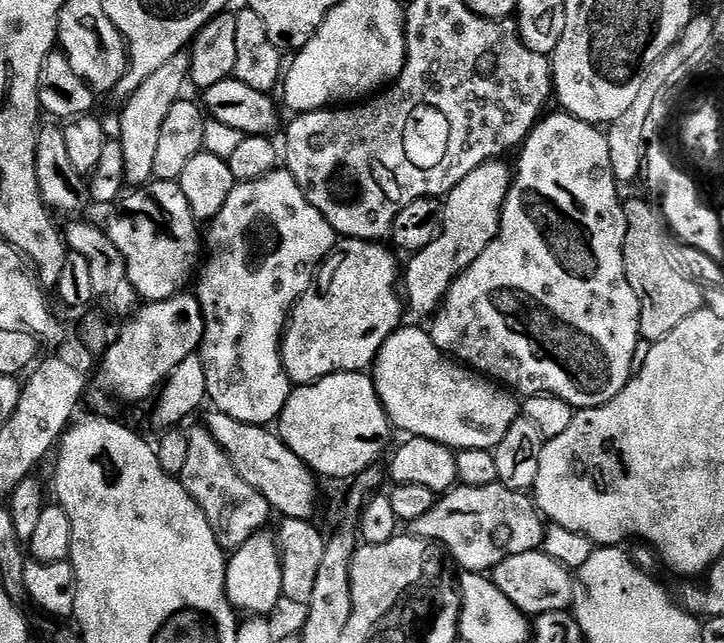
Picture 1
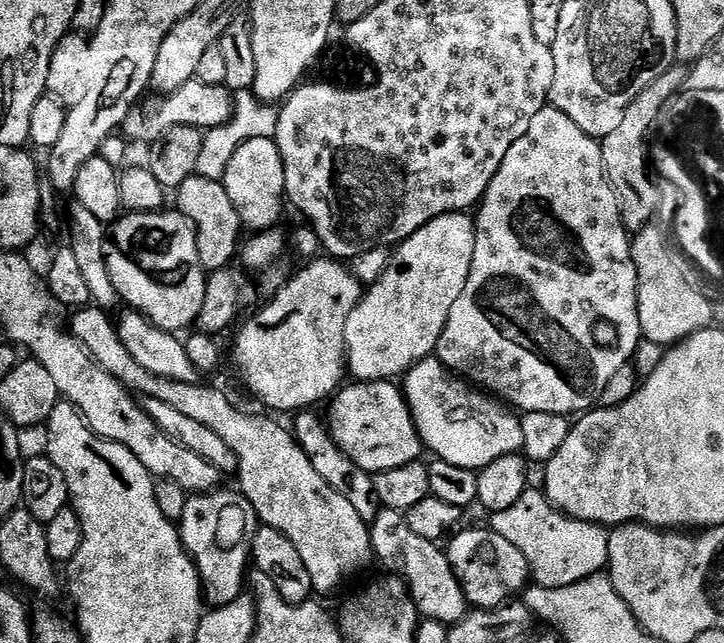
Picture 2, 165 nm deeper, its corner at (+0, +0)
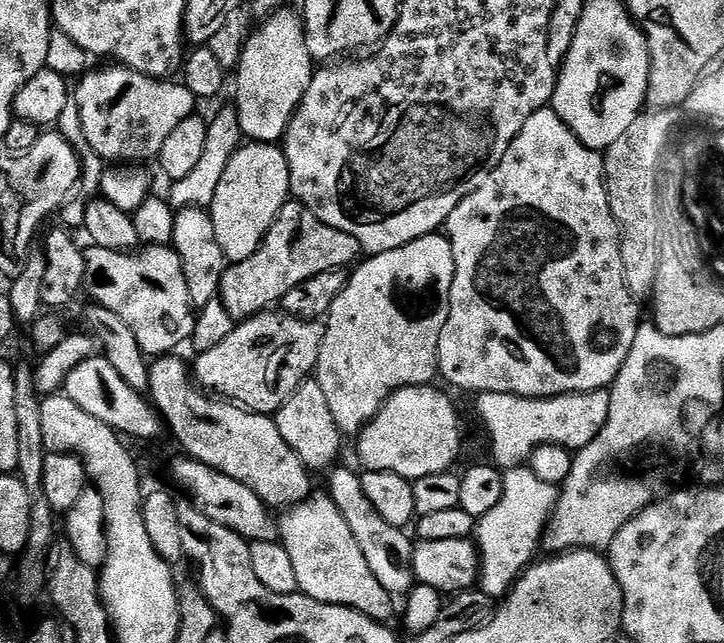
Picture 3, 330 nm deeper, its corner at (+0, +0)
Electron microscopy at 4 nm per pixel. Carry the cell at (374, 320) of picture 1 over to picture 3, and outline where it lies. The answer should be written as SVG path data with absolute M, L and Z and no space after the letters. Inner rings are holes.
M281 310L262 311L248 320L239 321L214 350L196 356L195 383L205 393L215 393L249 412L274 414L286 398L315 373L323 337L323 323L300 320Z

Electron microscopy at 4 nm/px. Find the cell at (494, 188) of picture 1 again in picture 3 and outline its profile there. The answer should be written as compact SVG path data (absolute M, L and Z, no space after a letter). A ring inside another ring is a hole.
M444 234L423 236L398 250L369 255L367 259L355 269L356 273L353 271L349 275L348 284L334 299L326 315L314 373L314 379L326 393L334 422L338 422L340 431L345 434L360 433L399 388L431 385L435 381L432 379L437 379L438 338L442 338L442 326L446 326L446 305L456 269L452 244Z

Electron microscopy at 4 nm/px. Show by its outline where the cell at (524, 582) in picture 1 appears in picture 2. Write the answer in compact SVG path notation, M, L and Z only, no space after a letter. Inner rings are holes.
M491 527L466 528L457 531L447 541L446 551L450 566L468 596L469 605L489 610L507 605L513 598L519 597L530 584L528 562L522 550L518 550L518 546L511 542L506 542L506 538L493 532Z

